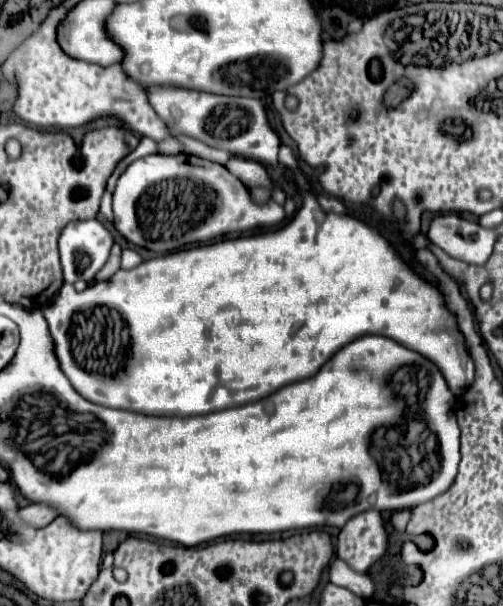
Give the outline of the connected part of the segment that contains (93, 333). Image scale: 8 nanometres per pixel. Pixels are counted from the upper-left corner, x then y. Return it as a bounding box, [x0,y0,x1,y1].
[43,187,475,417]

